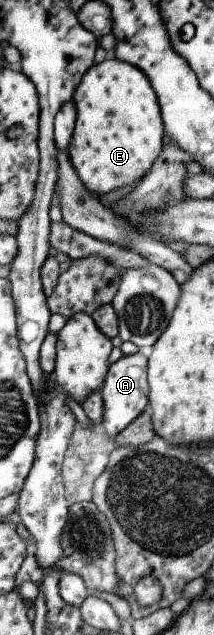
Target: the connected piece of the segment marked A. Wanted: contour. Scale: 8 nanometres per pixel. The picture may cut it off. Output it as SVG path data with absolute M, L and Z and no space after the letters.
M136 352L122 356L109 364L104 381L99 389L103 401L102 425L106 435L113 438L134 418L147 410L147 357Z

